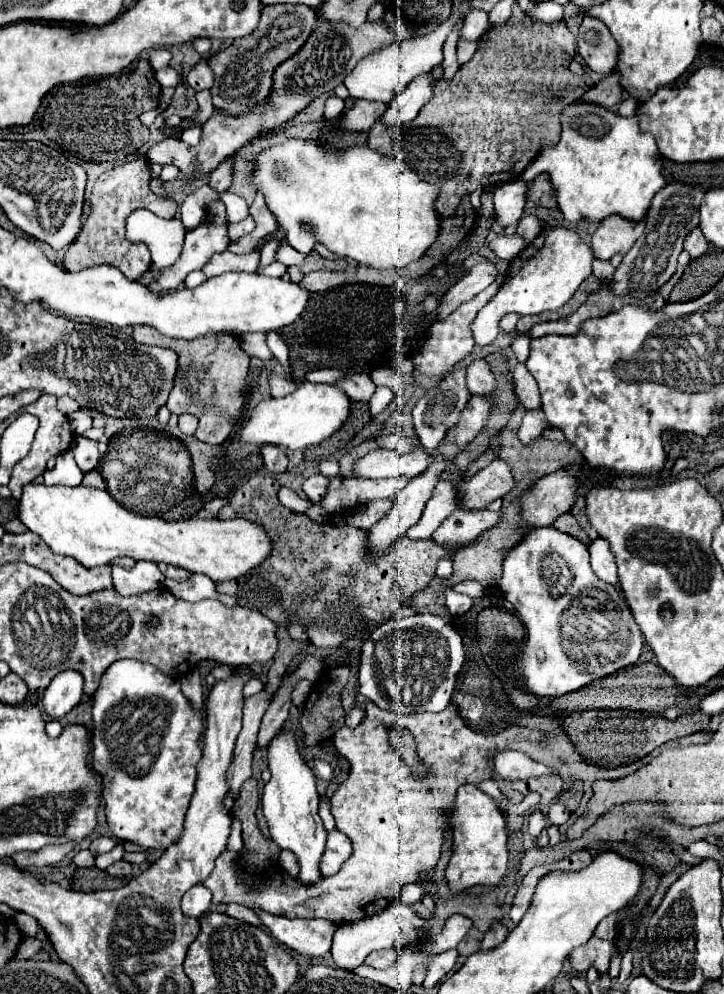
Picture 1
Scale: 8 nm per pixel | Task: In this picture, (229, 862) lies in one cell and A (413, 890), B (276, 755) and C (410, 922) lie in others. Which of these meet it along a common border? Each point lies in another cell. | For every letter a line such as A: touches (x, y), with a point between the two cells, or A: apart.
A: touches (405, 885)
B: touches (309, 884)
C: touches (370, 915)

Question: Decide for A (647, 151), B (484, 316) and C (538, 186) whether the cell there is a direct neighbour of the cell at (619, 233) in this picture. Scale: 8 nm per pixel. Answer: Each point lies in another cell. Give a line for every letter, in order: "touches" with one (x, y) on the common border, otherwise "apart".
A: touches (619, 216)
B: touches (591, 249)
C: apart

